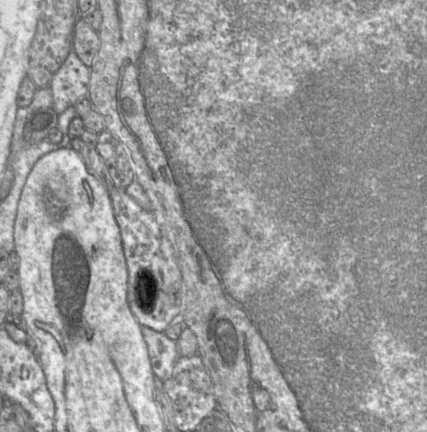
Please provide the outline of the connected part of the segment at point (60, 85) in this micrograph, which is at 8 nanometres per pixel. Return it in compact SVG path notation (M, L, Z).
M71 51L48 85L58 115L88 97L89 78L90 69Z

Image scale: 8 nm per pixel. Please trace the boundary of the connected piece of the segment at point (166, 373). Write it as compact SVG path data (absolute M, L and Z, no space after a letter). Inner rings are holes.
M141 326L141 332L154 376L162 381L168 380L179 357L177 341L169 339L164 332L146 326Z

